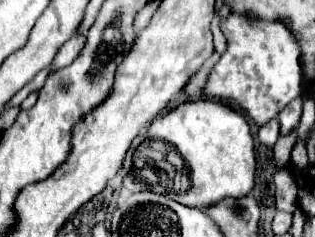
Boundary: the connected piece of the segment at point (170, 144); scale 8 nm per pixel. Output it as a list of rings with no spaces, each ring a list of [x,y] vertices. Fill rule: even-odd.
[[[188,101],[168,115],[156,117],[142,143],[132,147],[124,159],[124,187],[130,191],[156,191],[188,207],[210,207],[226,197],[244,197],[254,189],[256,153],[248,121],[234,109],[214,101]]]

